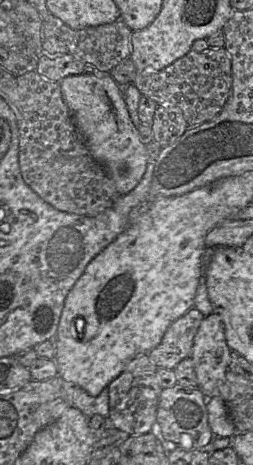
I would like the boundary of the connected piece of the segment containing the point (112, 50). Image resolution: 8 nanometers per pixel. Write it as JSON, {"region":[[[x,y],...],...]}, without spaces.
{"region":[[[119,18],[115,22],[75,30],[63,23],[60,36],[65,42],[68,53],[76,60],[92,66],[101,72],[110,72],[122,60],[130,57],[130,36],[132,31]]]}

